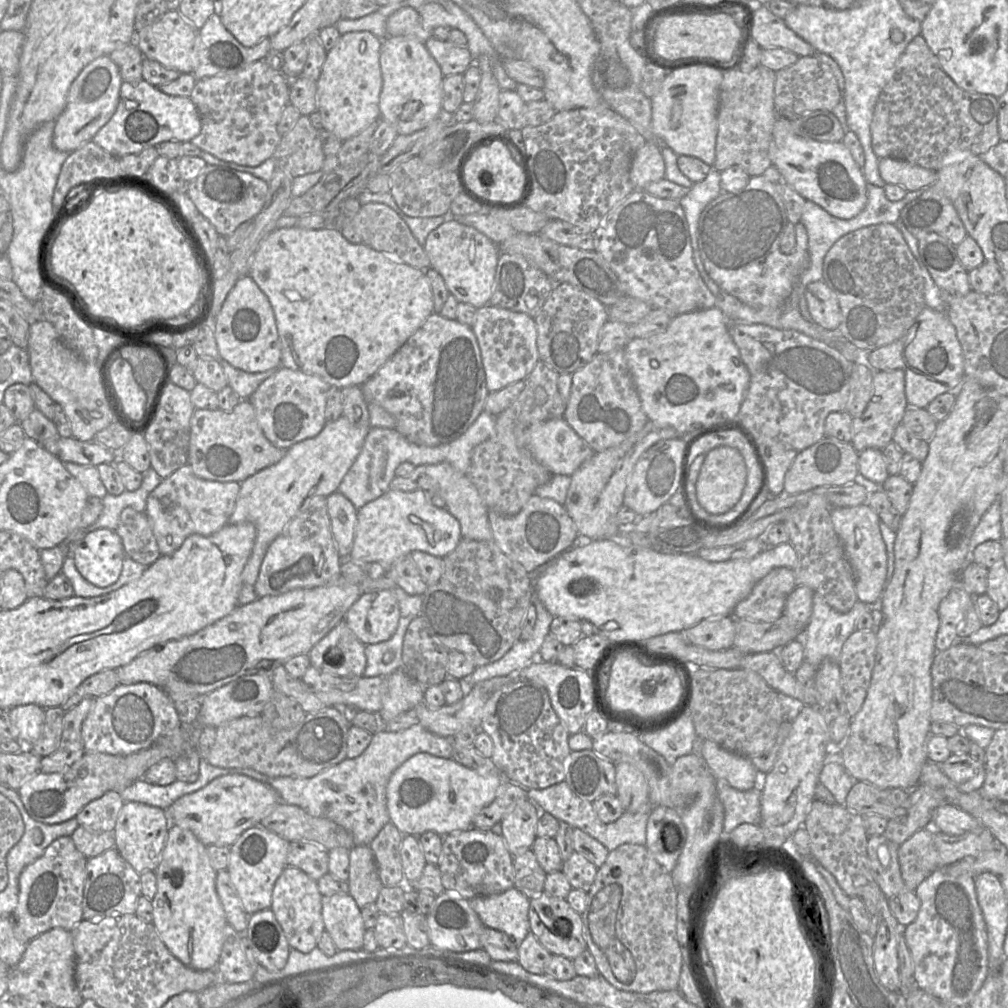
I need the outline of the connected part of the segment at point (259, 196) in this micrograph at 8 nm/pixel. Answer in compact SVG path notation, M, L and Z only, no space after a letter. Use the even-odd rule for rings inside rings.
M207 164L198 177L187 184L187 194L199 212L210 221L219 235L230 236L239 225L255 218L268 204L268 183L249 173Z

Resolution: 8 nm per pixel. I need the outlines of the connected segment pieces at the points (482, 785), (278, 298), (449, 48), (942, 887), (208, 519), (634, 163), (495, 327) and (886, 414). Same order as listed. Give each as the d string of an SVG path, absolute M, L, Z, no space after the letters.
M426 753L415 754L399 766L389 778L386 786L386 805L392 823L402 834L419 836L434 832L442 837L465 831L472 827L473 818L492 803L503 780L500 773L479 773L464 767L451 759L444 759Z
M331 226L320 230L277 228L262 242L249 276L267 296L281 344L281 366L316 376L339 389L361 387L434 312L425 272L364 244L348 242Z
M431 37L424 45L439 65L444 76L463 75L474 62L468 48L458 47L451 42Z
M934 869L915 889L921 901L916 919L903 929L914 965L917 988L956 1006L968 1006L990 972L988 933L974 878Z
M186 464L150 492L146 501L146 513L156 538L160 553L171 555L185 539L193 534L212 535L229 523L240 490L240 482L220 482L196 476Z
M646 141L631 161L630 181L635 190L643 190L648 184L661 180L665 175L665 163L660 153L660 144Z
M488 304L476 310L471 329L479 344L486 384L490 392L525 380L540 361L536 324L534 318L525 313Z
M903 370L877 371L873 374L873 396L860 417L853 418L851 444L861 452L868 448L882 450L892 442L893 434L902 423L908 408Z

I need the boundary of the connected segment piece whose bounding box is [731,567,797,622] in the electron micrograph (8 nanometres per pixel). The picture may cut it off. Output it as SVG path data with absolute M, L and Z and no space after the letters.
M774 568L733 609L734 619L774 622L784 614L786 599L796 587L792 569Z

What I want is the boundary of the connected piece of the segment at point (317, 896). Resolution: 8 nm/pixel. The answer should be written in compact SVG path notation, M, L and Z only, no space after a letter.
M286 867L276 880L270 909L281 925L291 948L307 953L317 947L325 932L322 918L323 897L317 881L298 868Z

